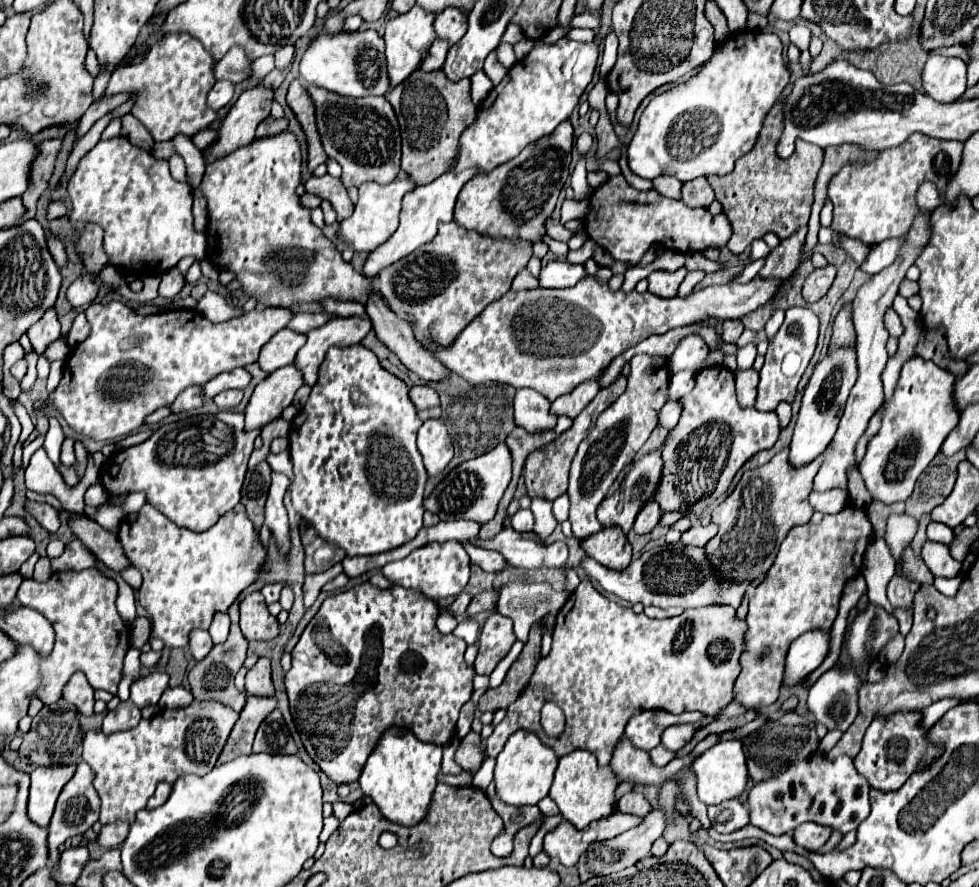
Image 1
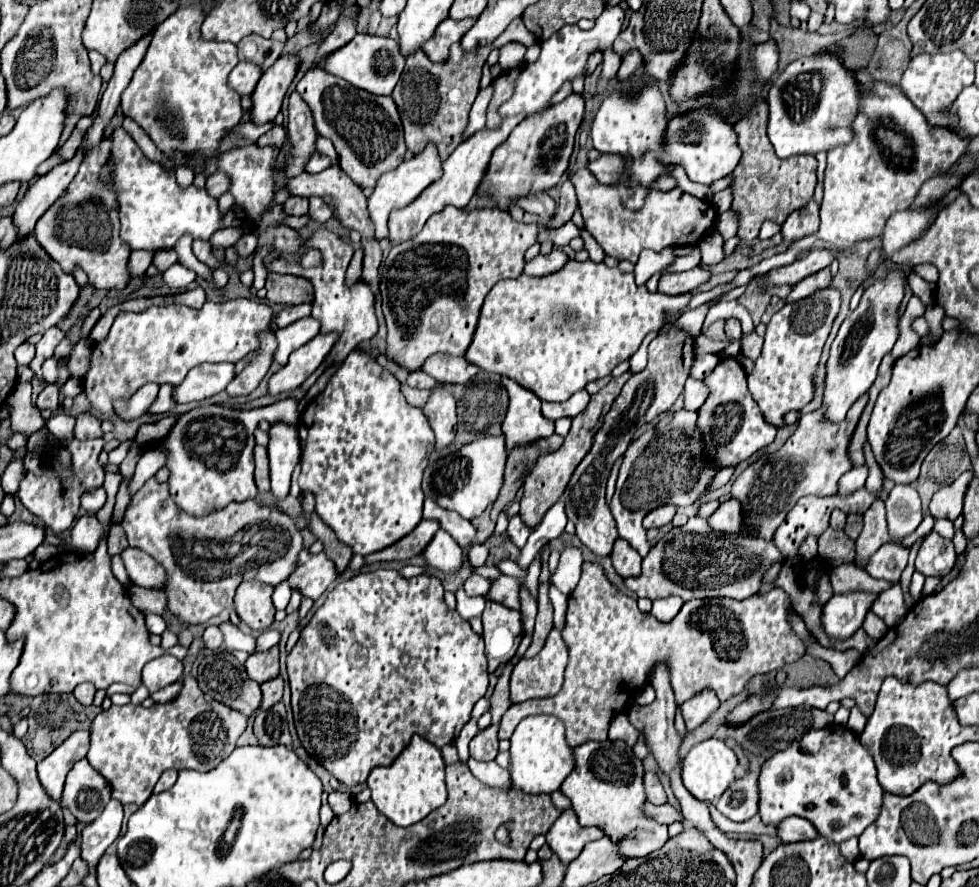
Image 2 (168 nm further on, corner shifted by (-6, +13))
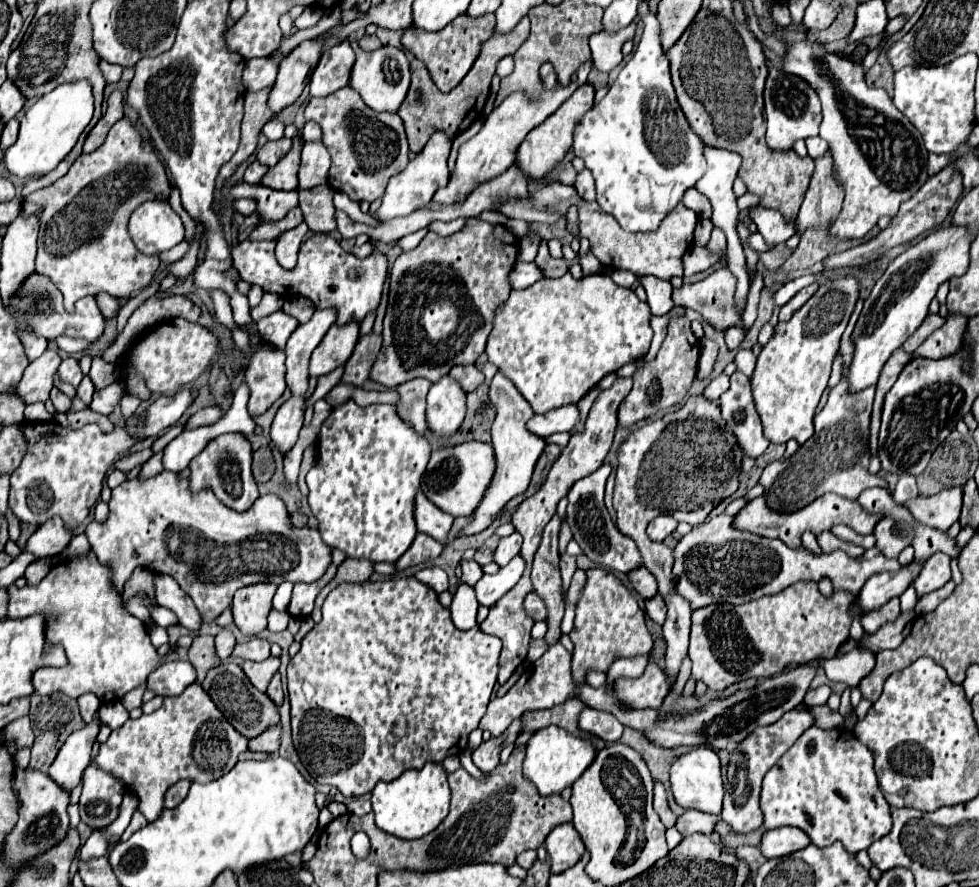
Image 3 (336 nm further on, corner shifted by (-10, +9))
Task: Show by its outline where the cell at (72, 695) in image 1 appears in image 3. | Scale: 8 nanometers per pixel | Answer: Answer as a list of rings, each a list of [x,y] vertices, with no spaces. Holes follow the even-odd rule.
[[[86,693],[86,695],[82,695],[82,697],[78,699],[78,705],[80,705],[80,715],[82,715],[84,723],[90,723],[90,721],[94,719],[94,713],[96,713],[98,707],[100,707],[100,701],[98,701],[96,695]]]

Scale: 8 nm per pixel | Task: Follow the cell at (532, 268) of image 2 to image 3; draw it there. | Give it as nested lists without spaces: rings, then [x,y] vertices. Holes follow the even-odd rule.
[[[518,261],[514,273],[510,273],[510,289],[526,289],[542,279],[542,271],[534,263]]]

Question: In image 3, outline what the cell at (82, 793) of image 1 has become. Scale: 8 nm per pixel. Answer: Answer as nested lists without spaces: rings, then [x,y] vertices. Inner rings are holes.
[[[90,765],[84,771],[80,817],[90,827],[108,827],[116,821],[126,787],[114,775]]]

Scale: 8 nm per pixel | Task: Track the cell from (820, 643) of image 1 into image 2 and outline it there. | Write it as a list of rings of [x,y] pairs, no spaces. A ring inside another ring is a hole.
[[[844,593],[844,595],[834,595],[824,607],[822,607],[822,629],[830,639],[848,639],[860,629],[872,601],[876,595],[872,593]]]

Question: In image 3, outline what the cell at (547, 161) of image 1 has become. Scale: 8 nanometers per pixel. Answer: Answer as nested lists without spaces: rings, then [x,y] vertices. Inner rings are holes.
[[[584,83],[582,87],[576,89],[576,93],[572,97],[568,97],[558,109],[556,113],[552,113],[542,125],[538,125],[536,129],[532,129],[526,139],[522,141],[520,149],[518,149],[518,159],[516,163],[522,165],[522,171],[526,177],[530,179],[540,179],[544,177],[558,161],[564,159],[564,155],[568,153],[568,149],[572,147],[572,131],[578,123],[578,117],[582,117],[586,113],[586,109],[590,109],[594,103],[594,87],[590,83]]]

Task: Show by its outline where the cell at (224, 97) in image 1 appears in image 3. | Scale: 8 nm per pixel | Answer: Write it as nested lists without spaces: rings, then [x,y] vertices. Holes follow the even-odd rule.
[[[266,57],[266,59],[250,59],[246,61],[246,69],[242,75],[242,83],[248,91],[260,91],[264,87],[272,87],[278,75],[278,65]]]

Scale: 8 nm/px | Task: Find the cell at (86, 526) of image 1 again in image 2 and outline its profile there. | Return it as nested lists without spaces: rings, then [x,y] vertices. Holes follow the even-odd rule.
[[[126,547],[122,553],[120,553],[124,565],[126,565],[126,571],[132,579],[132,583],[136,585],[142,585],[142,587],[154,587],[154,589],[162,589],[166,583],[166,577],[164,577],[164,571],[162,567],[142,549],[134,549],[134,547]]]

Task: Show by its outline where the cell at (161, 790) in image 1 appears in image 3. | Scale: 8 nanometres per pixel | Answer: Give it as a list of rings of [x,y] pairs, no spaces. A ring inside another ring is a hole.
[[[178,781],[176,785],[172,785],[172,787],[168,789],[168,793],[166,793],[166,799],[164,799],[166,809],[178,807],[178,805],[182,803],[182,799],[186,797],[188,789],[190,789],[190,781]]]

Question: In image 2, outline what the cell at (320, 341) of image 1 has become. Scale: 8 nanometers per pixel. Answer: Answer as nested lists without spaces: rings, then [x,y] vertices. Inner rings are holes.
[[[318,231],[308,239],[308,245],[314,249],[322,251],[322,265],[316,269],[302,269],[298,267],[298,257],[292,257],[290,261],[284,259],[272,259],[266,263],[268,271],[276,271],[276,273],[288,273],[288,275],[298,275],[298,277],[306,277],[314,283],[314,309],[312,309],[312,317],[316,321],[320,321],[320,335],[328,335],[328,333],[338,333],[338,341],[334,343],[334,347],[330,349],[330,353],[326,355],[326,361],[342,363],[346,359],[346,355],[358,347],[362,341],[368,341],[376,335],[378,331],[378,321],[374,315],[374,293],[370,291],[370,287],[360,281],[352,287],[344,285],[344,273],[346,267],[352,259],[352,247],[348,243],[344,243],[338,235],[330,233],[330,231]]]

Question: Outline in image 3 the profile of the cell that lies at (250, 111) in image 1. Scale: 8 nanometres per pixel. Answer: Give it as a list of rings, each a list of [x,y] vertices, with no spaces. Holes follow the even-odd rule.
[[[312,39],[300,43],[296,49],[290,51],[290,55],[280,61],[280,71],[268,99],[268,107],[272,111],[278,113],[300,97],[302,89],[308,85],[310,75],[320,61],[320,53],[322,41]]]

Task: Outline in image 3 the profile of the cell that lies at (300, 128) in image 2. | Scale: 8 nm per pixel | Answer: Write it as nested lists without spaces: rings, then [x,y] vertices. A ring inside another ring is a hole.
[[[302,137],[294,139],[292,151],[274,167],[268,169],[266,177],[262,177],[260,185],[278,189],[278,191],[292,191],[298,187],[298,167],[300,167],[300,149],[302,149]]]

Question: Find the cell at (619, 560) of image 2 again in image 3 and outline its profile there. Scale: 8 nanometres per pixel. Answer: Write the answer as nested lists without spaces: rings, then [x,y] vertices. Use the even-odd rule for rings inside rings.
[[[640,567],[640,569],[634,569],[628,573],[628,579],[630,583],[634,585],[634,589],[638,591],[638,595],[642,599],[650,599],[658,593],[658,583],[656,583],[656,577],[646,569],[646,567]]]

